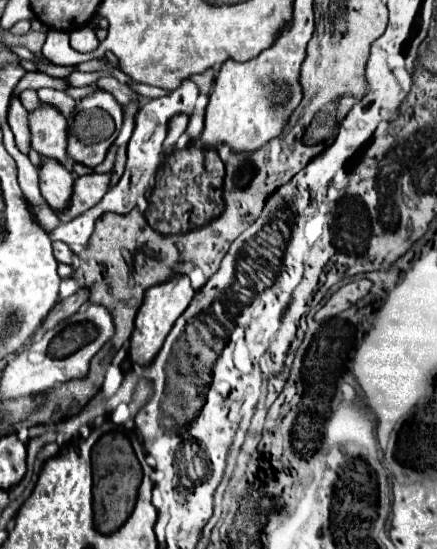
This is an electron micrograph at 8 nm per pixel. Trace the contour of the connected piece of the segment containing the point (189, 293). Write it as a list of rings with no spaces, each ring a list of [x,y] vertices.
[[[175,274],[167,282],[157,284],[157,286],[153,286],[145,292],[143,306],[139,308],[137,318],[135,318],[135,328],[137,330],[131,336],[131,344],[129,344],[129,356],[131,356],[133,362],[137,362],[141,366],[151,362],[151,358],[161,350],[163,340],[169,334],[169,330],[173,328],[175,320],[185,312],[185,308],[189,306],[193,296],[195,296],[195,290],[191,286],[191,280],[189,280],[189,276],[183,276],[183,274]]]

